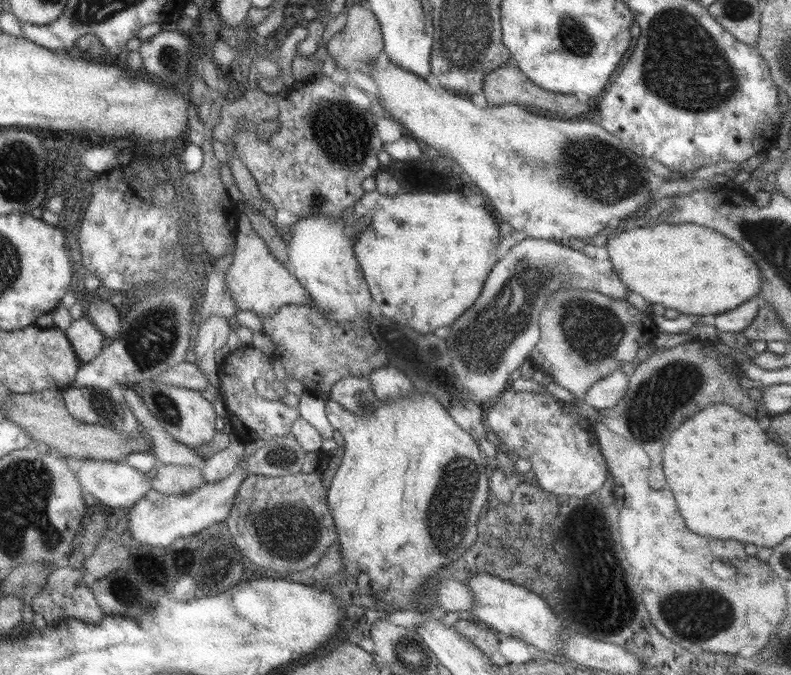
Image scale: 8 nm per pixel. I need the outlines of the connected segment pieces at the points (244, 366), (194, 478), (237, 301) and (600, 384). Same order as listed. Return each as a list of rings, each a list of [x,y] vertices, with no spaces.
[[[245,345],[229,352],[218,366],[219,387],[217,389],[222,397],[224,408],[227,412],[230,431],[243,443],[250,443],[261,439],[264,442],[277,436],[288,436],[292,424],[300,418],[295,407],[283,404],[282,400],[267,400],[255,394],[253,388],[257,378],[262,378],[273,389],[277,397],[283,398],[288,393],[284,384],[277,380],[273,373],[272,362],[263,352]]]
[[[162,465],[157,468],[157,473],[152,476],[152,489],[163,496],[174,494],[179,496],[187,492],[193,492],[204,485],[200,466],[175,466]]]
[[[241,211],[236,222],[233,260],[224,271],[224,283],[236,309],[241,312],[248,310],[261,320],[266,316],[273,316],[286,304],[302,305],[312,302],[305,289],[292,275],[290,267],[269,254],[267,245],[253,230],[248,216]]]
[[[618,369],[594,382],[582,401],[597,410],[611,408],[621,401],[627,388],[628,376]]]

